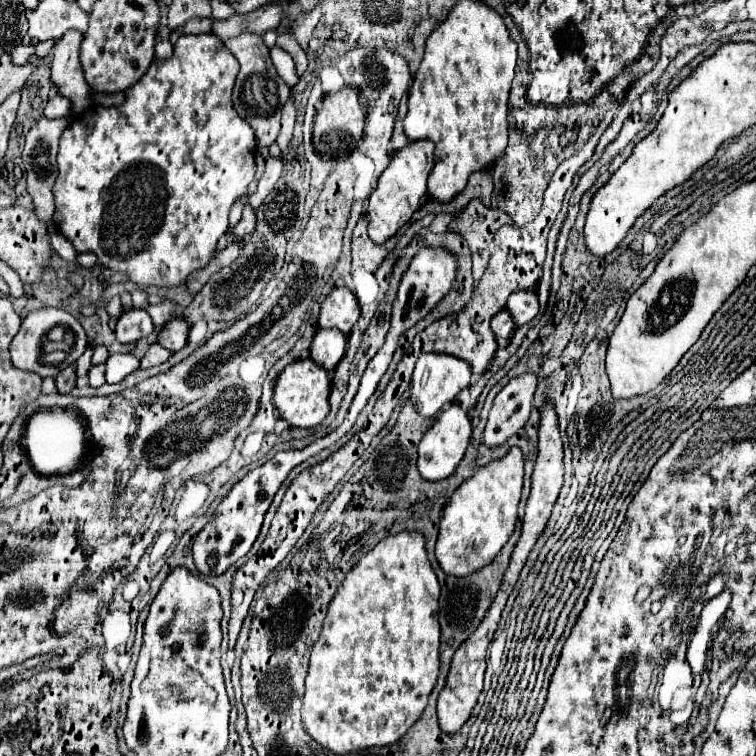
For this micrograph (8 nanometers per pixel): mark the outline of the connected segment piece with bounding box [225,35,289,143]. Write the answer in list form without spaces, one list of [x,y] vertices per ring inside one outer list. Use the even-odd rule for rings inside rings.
[[[239,35],[235,39],[225,41],[225,47],[235,55],[235,59],[241,65],[241,71],[233,87],[233,105],[237,113],[241,113],[241,117],[245,117],[251,123],[259,143],[263,143],[265,139],[277,139],[281,111],[289,99],[289,87],[275,73],[275,67],[269,59],[269,49],[265,47],[263,39],[255,35]]]

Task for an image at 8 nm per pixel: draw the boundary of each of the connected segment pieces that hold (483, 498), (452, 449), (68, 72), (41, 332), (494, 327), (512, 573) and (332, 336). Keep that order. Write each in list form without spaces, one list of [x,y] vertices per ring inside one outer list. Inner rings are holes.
[[[511,447],[505,457],[487,463],[461,483],[461,487],[453,493],[451,501],[443,509],[435,545],[435,557],[447,575],[467,577],[487,567],[499,555],[499,551],[509,541],[517,521],[521,487],[523,453],[519,447]]]
[[[457,403],[449,405],[439,415],[435,425],[423,435],[423,439],[419,443],[417,467],[419,467],[421,477],[427,479],[427,481],[441,481],[441,479],[449,477],[455,471],[455,467],[459,465],[459,461],[463,459],[463,453],[469,445],[469,439],[471,439],[471,421],[469,421],[467,413]]]
[[[79,31],[65,33],[53,47],[51,59],[51,79],[59,87],[59,93],[71,101],[75,115],[83,115],[93,105],[89,86],[79,63],[81,43],[83,33]]]
[[[45,307],[45,309],[31,311],[31,313],[23,319],[19,333],[17,333],[15,339],[11,341],[11,359],[13,359],[13,365],[19,367],[19,369],[23,369],[23,371],[33,371],[33,373],[37,373],[37,375],[41,375],[41,377],[55,377],[59,371],[63,371],[65,367],[73,365],[73,363],[83,355],[85,347],[87,347],[87,335],[85,335],[85,329],[81,327],[79,319],[77,319],[75,315],[71,315],[69,311],[65,311],[65,309]],[[57,325],[69,327],[69,329],[75,333],[75,343],[73,343],[71,351],[67,353],[67,357],[65,357],[59,365],[51,365],[51,363],[45,363],[45,361],[43,361],[43,339],[45,339],[45,335],[47,335],[53,327],[57,327]]]
[[[499,311],[493,319],[491,319],[491,331],[493,331],[493,335],[499,339],[499,337],[503,337],[503,339],[507,339],[507,337],[511,337],[511,333],[513,333],[513,321],[511,321],[511,317],[509,317],[509,313],[507,311]]]
[[[507,567],[505,575],[503,575],[503,581],[501,581],[501,587],[487,611],[487,615],[483,617],[483,621],[479,623],[477,631],[473,631],[469,635],[469,639],[465,639],[459,649],[455,651],[453,655],[453,661],[451,661],[451,669],[449,669],[449,675],[447,675],[447,683],[443,687],[443,691],[439,693],[439,699],[437,699],[437,715],[439,715],[439,725],[441,725],[441,731],[443,733],[457,733],[461,729],[461,725],[469,719],[471,711],[473,711],[473,705],[477,703],[477,697],[483,689],[483,673],[485,673],[485,655],[487,655],[487,647],[489,647],[489,641],[493,639],[493,633],[497,629],[497,623],[499,623],[499,617],[501,617],[501,611],[505,607],[505,601],[507,597],[511,595],[513,587],[515,587],[515,581],[519,577],[519,571],[523,567]]]
[[[319,329],[311,343],[311,359],[325,371],[333,371],[345,355],[347,337],[335,329]]]

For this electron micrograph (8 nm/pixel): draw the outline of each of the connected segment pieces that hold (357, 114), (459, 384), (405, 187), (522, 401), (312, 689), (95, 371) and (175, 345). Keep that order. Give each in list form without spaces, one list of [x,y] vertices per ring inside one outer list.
[[[345,87],[339,93],[325,95],[315,115],[313,147],[317,153],[329,159],[345,159],[355,151],[363,133],[363,125],[365,125],[365,111],[363,111],[363,105],[359,103],[359,93],[355,89]]]
[[[423,353],[415,365],[413,381],[411,381],[411,401],[419,415],[435,417],[447,403],[455,399],[455,395],[471,385],[473,369],[467,361],[445,355],[445,353]]]
[[[427,139],[411,141],[391,157],[387,169],[381,173],[377,187],[369,197],[367,209],[369,237],[373,243],[385,243],[389,237],[393,237],[421,205],[421,199],[427,193],[427,177],[433,169],[433,147],[435,145]]]
[[[521,375],[511,379],[497,393],[483,433],[483,439],[489,447],[503,445],[511,435],[515,435],[527,423],[535,387],[537,387],[535,375]]]
[[[401,531],[393,537],[383,539],[373,551],[363,555],[359,559],[359,563],[347,573],[345,583],[339,587],[337,595],[333,597],[327,617],[325,617],[325,623],[323,623],[323,631],[317,639],[317,645],[311,651],[309,675],[305,681],[307,689],[305,689],[303,707],[301,707],[301,721],[303,721],[303,729],[307,731],[307,735],[315,743],[319,743],[323,749],[327,749],[335,755],[353,755],[361,749],[387,747],[387,745],[397,743],[409,731],[409,727],[421,717],[421,713],[427,705],[427,697],[437,683],[437,671],[439,671],[439,619],[437,619],[437,615],[439,615],[439,583],[429,565],[423,535],[411,533],[411,531]]]
[[[93,365],[89,371],[89,385],[101,387],[105,383],[105,365]]]
[[[171,319],[169,323],[165,323],[159,331],[157,343],[161,347],[165,347],[171,353],[177,353],[185,347],[187,343],[187,333],[189,333],[189,323],[185,319]]]

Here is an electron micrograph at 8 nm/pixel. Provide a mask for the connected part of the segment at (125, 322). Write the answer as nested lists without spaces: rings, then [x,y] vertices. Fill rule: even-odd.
[[[133,309],[129,313],[123,313],[115,329],[119,343],[137,343],[151,333],[153,333],[153,321],[149,313],[143,309]]]

